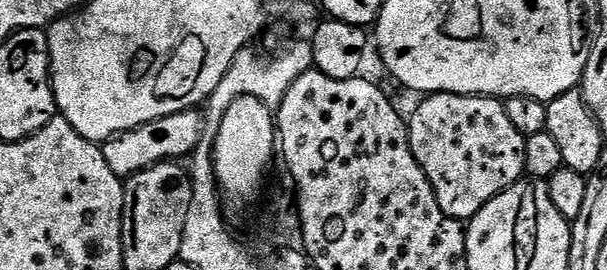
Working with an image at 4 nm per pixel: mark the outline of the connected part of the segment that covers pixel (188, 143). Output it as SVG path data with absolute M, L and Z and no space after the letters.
M189 110L170 114L166 118L158 118L132 132L120 132L103 141L106 166L110 166L110 170L114 170L116 176L127 178L155 164L183 161L191 157L203 133L204 118L199 111Z

